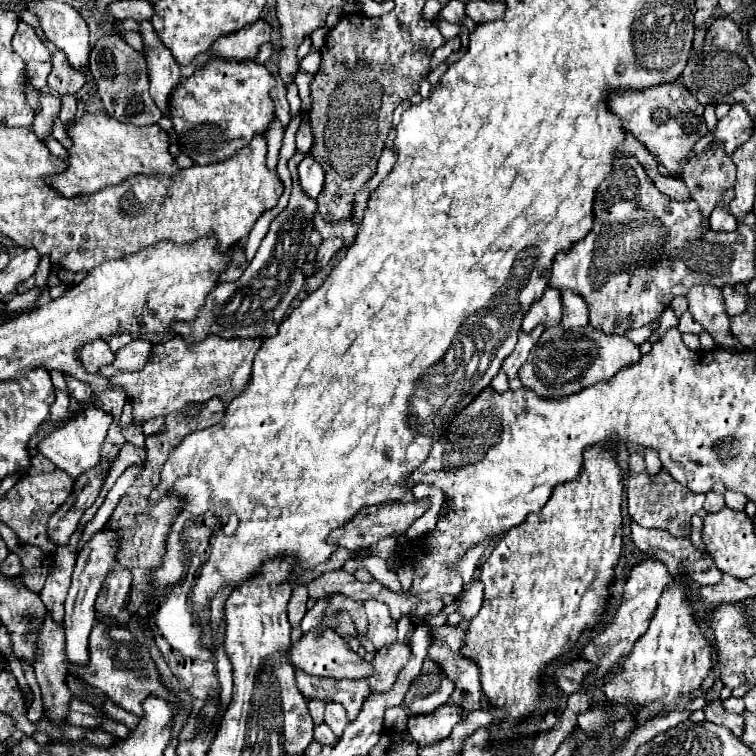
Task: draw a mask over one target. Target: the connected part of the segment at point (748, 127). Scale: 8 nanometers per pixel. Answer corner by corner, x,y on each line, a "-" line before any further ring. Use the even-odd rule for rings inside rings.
732,104
730,112
718,120
714,142
722,142
726,146
726,152
732,154
752,136
752,128
754,120
748,116
748,112
744,112
744,106

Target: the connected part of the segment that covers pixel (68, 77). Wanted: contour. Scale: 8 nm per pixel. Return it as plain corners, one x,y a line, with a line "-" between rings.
56,50
52,54
52,72
48,76
48,86
56,94
66,96
66,94
76,94
84,86
84,82
86,82
86,78
70,66
70,62
66,60
66,56
60,50

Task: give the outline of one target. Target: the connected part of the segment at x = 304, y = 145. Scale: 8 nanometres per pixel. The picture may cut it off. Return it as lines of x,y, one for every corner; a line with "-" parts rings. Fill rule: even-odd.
304,120
296,134
296,146
298,146
298,150
310,150
310,146
312,146
312,130
310,130
310,124

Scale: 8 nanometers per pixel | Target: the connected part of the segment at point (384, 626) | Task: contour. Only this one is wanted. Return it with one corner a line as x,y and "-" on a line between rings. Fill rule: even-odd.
366,600
364,608
368,614
368,638
372,640
376,650
396,640
396,622
390,618
388,606
380,600

